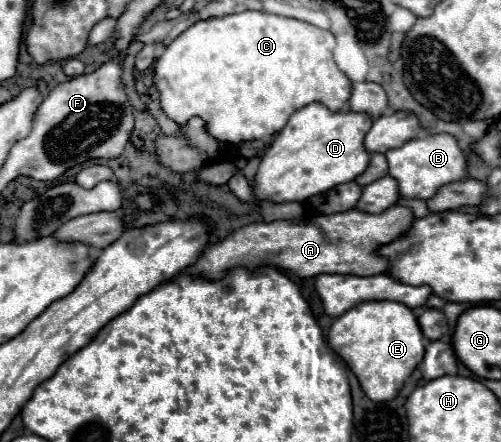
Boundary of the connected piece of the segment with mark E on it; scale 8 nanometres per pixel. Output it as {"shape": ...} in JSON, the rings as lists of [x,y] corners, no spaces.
{"shape":[[[366,301],[352,307],[332,323],[328,345],[346,361],[374,403],[394,399],[424,357],[424,335],[414,313],[396,301]]]}

